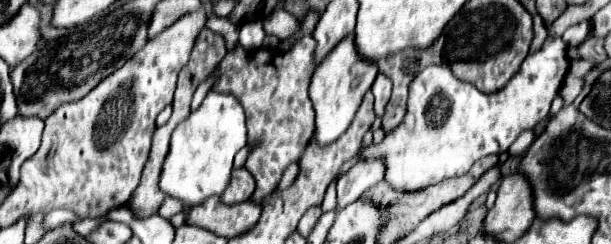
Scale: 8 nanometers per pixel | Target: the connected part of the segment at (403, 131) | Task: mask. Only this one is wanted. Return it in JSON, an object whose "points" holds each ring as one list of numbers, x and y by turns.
{"points":[[548,36,538,52,526,56,520,70,510,78,510,82,492,94,484,94,474,84,458,80,456,76,452,76,452,70,448,70,446,66,428,66,410,84,408,112,402,124,388,136,384,136,384,140,378,146,370,144,362,152,362,160,382,160,386,164,386,176,384,176,386,182,400,192,424,190,442,180,462,176,472,168,476,160,490,154,506,152,520,132,534,130,538,122,548,118,550,104,562,86,568,66,570,60,566,56,566,44,558,36]]}

